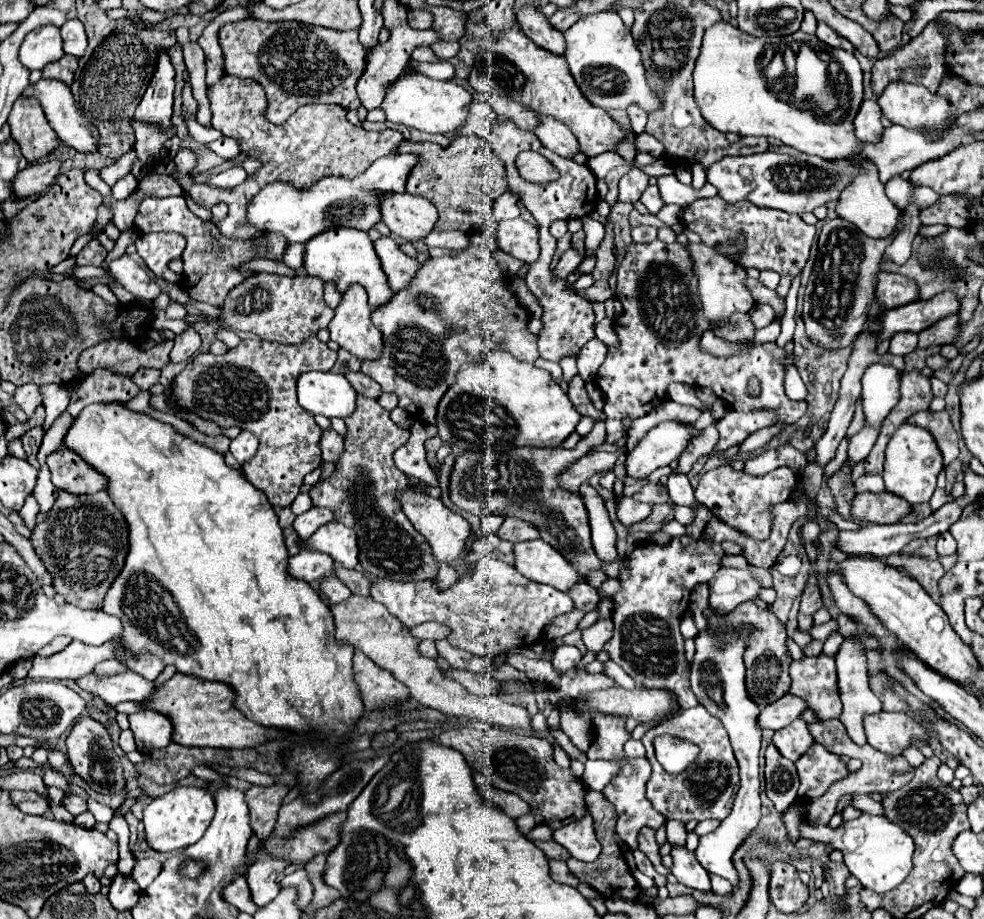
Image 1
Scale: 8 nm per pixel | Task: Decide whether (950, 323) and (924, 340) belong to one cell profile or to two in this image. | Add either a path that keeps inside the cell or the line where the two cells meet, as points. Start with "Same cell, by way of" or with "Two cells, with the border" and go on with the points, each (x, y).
Same cell, by way of (935, 331)

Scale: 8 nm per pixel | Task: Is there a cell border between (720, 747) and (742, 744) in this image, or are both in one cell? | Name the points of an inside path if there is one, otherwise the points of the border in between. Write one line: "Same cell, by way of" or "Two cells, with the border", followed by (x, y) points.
Two cells, with the border (698, 704), (703, 705), (711, 715), (717, 717), (725, 726), (739, 766), (740, 787), (734, 798), (731, 813), (729, 813), (726, 819), (722, 820)

